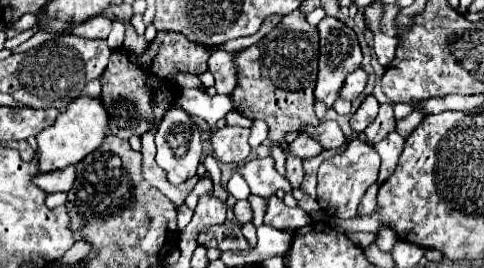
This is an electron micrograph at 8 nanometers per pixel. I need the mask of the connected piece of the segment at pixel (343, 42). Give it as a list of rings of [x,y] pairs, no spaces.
[[[334,17],[322,19],[318,23],[318,33],[320,33],[320,59],[318,59],[318,81],[316,81],[314,95],[318,101],[324,101],[328,107],[332,107],[332,103],[338,99],[338,91],[342,87],[344,77],[352,73],[352,69],[360,67],[362,51],[356,33]]]

